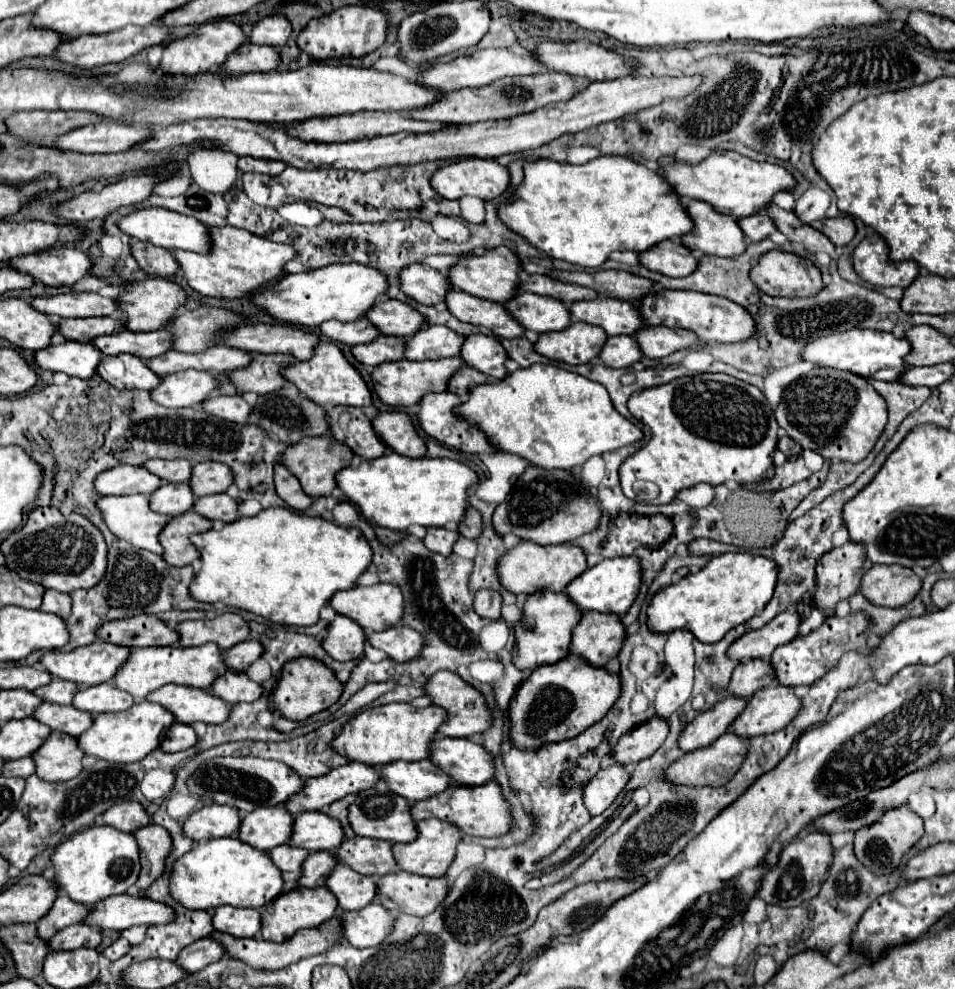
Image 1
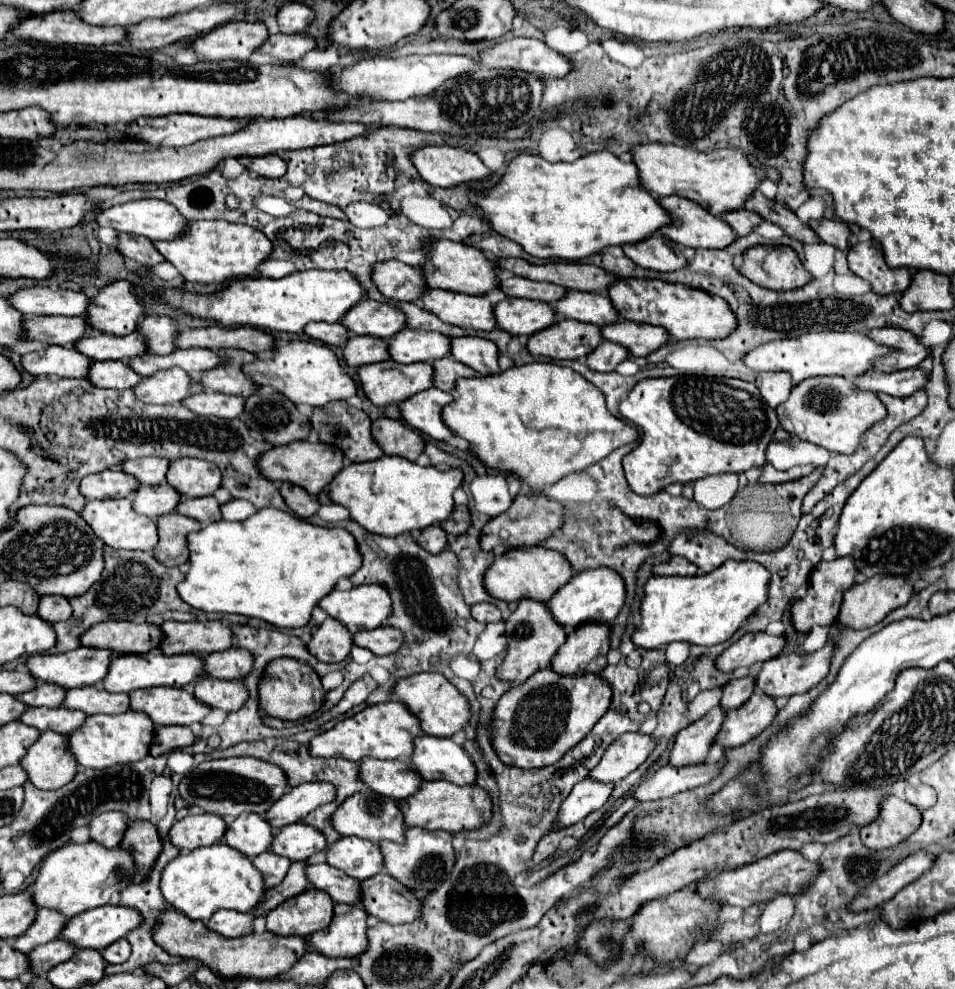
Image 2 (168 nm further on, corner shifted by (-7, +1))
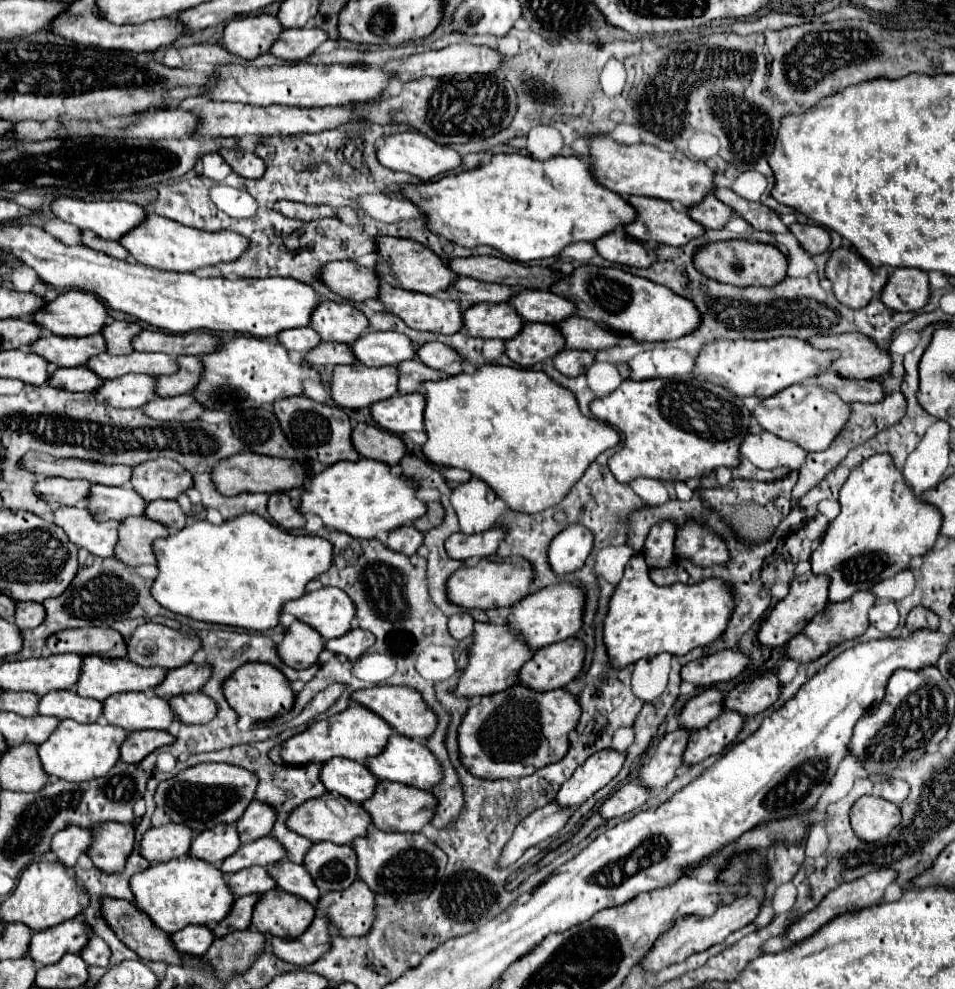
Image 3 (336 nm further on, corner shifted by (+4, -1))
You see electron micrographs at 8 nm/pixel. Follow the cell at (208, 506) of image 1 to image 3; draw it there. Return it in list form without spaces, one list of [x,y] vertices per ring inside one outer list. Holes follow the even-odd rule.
[[[163,499],[151,501],[145,507],[143,515],[147,519],[151,519],[151,521],[157,521],[157,523],[165,525],[171,533],[175,533],[175,531],[185,527],[185,513],[177,505],[177,501],[163,501]]]

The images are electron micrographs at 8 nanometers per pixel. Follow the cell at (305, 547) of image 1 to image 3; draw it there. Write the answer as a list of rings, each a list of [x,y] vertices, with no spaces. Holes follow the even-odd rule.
[[[245,513],[221,525],[209,521],[191,521],[175,535],[153,541],[159,575],[151,585],[153,599],[165,609],[191,617],[195,621],[267,631],[279,621],[281,607],[305,593],[307,581],[325,573],[333,561],[331,543],[313,535],[293,535],[279,525],[267,523],[259,515]]]

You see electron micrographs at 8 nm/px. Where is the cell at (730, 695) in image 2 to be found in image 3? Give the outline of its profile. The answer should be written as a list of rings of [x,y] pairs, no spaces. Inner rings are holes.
[[[715,687],[703,689],[697,697],[689,699],[681,713],[677,715],[679,727],[695,731],[709,725],[721,713],[721,697],[723,693],[717,691]]]

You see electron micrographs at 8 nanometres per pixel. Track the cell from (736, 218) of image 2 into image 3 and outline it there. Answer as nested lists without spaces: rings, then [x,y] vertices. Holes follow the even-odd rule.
[[[711,193],[701,203],[689,207],[687,213],[693,221],[703,225],[705,229],[721,229],[725,227],[727,219],[733,215],[733,211],[725,203],[717,201]]]

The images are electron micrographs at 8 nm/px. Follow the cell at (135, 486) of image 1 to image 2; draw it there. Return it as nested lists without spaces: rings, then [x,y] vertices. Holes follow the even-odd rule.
[[[108,469],[84,477],[80,483],[80,491],[88,499],[114,499],[134,495],[140,489],[140,485],[142,483],[134,475],[128,475],[120,469]]]

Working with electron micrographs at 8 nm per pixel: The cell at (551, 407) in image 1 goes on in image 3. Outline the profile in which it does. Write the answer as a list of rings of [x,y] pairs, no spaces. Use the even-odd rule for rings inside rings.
[[[487,363],[475,373],[423,381],[419,391],[425,391],[423,395],[427,401],[423,415],[427,441],[421,447],[425,459],[433,465],[465,469],[479,477],[509,505],[511,511],[531,515],[561,503],[575,481],[581,479],[589,463],[605,449],[619,443],[619,433],[613,427],[581,415],[573,393],[551,381],[543,371]]]

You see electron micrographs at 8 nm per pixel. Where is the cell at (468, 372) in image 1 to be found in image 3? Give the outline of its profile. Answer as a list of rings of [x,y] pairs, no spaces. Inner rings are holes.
[[[415,359],[403,361],[401,365],[397,365],[397,371],[399,371],[399,395],[415,393],[421,381],[439,379],[439,373],[435,369],[431,371],[427,365],[421,365],[421,361]]]

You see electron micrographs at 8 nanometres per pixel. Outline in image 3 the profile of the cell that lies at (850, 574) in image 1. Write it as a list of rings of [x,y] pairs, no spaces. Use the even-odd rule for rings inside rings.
[[[805,573],[799,575],[791,581],[791,589],[789,595],[779,601],[771,613],[767,615],[767,619],[761,623],[759,631],[757,631],[757,641],[761,645],[767,647],[781,647],[785,645],[791,637],[795,637],[797,633],[801,633],[801,629],[805,629],[805,625],[827,605],[827,591],[829,591],[829,581],[825,581],[825,577],[813,577],[813,573]]]

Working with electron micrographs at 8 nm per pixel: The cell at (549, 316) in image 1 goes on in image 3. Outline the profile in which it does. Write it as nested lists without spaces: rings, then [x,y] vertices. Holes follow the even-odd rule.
[[[477,303],[463,311],[463,327],[479,339],[511,339],[523,323],[509,303]]]

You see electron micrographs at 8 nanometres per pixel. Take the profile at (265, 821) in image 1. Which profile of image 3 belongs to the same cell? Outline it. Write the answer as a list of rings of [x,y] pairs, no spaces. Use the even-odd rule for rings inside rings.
[[[215,825],[213,829],[199,833],[189,849],[189,855],[211,865],[219,865],[225,857],[233,855],[239,849],[237,829],[233,825]]]

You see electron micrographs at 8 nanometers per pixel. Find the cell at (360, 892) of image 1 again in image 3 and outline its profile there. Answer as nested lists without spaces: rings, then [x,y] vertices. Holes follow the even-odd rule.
[[[281,859],[273,865],[269,865],[267,871],[273,877],[275,885],[279,885],[283,891],[297,895],[297,897],[309,901],[311,905],[317,903],[319,889],[313,885],[313,879],[309,877],[309,873],[305,873],[305,869],[301,869],[301,865],[293,865],[291,861]]]

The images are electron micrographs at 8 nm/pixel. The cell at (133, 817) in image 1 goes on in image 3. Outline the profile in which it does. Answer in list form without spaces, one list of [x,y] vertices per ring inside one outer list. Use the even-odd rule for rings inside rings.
[[[71,825],[69,829],[63,829],[61,833],[57,833],[53,837],[51,851],[55,853],[55,859],[61,865],[75,867],[79,855],[83,855],[87,851],[89,843],[91,843],[91,831]]]

